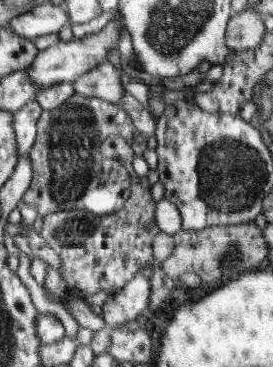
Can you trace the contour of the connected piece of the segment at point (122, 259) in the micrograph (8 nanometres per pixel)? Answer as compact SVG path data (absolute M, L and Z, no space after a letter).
M110 135L100 145L100 154L104 158L118 159L129 167L132 190L130 199L120 211L108 215L96 215L86 210L64 210L43 216L41 237L54 249L60 257L60 270L68 289L76 290L78 297L92 295L98 291L106 291L112 295L120 291L142 267L153 265L150 276L150 306L146 313L152 313L164 299L168 299L175 280L167 275L167 267L154 259L152 244L154 236L159 232L155 220L156 202L150 195L151 185L147 179L141 178L133 169L136 156L128 142L120 135Z

